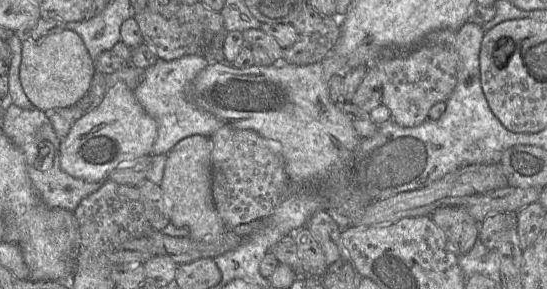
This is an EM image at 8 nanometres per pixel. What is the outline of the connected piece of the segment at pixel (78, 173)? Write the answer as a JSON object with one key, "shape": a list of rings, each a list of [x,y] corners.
{"shape":[[[117,82],[102,102],[77,120],[67,137],[61,139],[60,166],[75,178],[103,182],[119,166],[150,155],[157,132],[157,122],[145,112],[134,91]]]}

